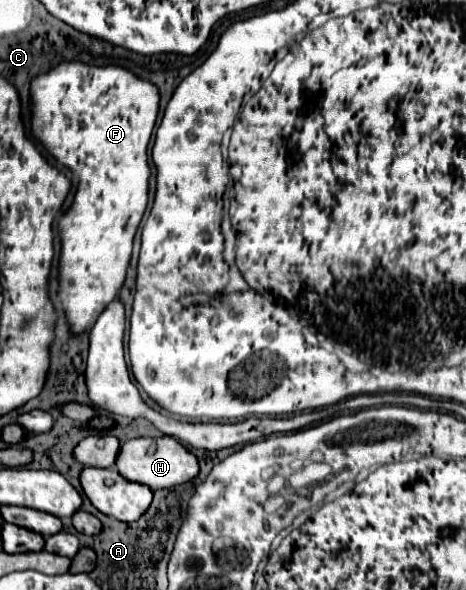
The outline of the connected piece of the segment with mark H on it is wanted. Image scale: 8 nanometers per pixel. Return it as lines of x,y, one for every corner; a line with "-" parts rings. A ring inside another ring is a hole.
170,436
136,438
122,444
116,458
116,468
126,480
146,484
148,488
158,490
158,488
172,488
176,484
184,484
192,480
198,474
198,460
190,450
186,450
178,440

